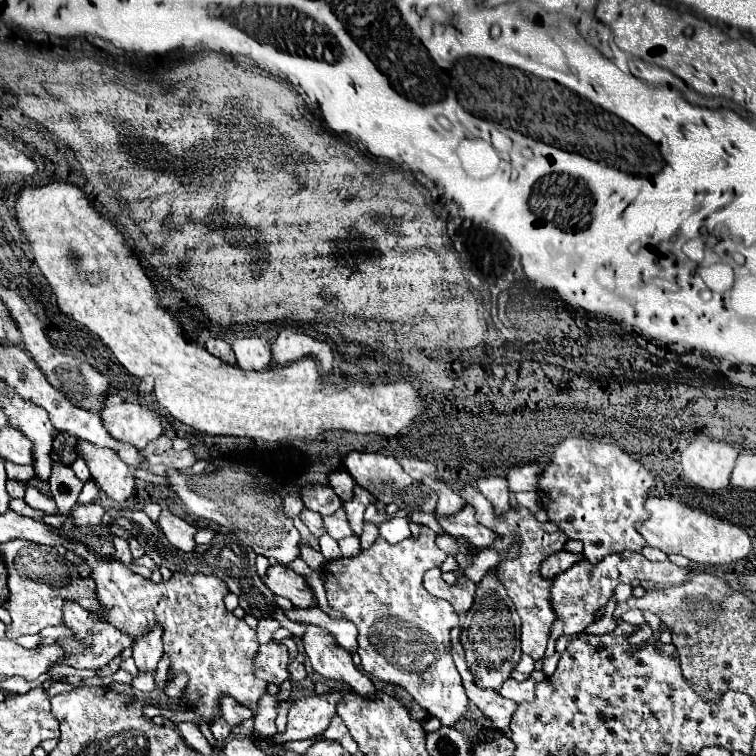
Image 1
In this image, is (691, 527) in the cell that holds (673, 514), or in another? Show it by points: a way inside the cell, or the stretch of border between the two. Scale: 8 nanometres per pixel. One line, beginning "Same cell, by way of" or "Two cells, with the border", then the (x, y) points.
Same cell, by way of (678, 530)

